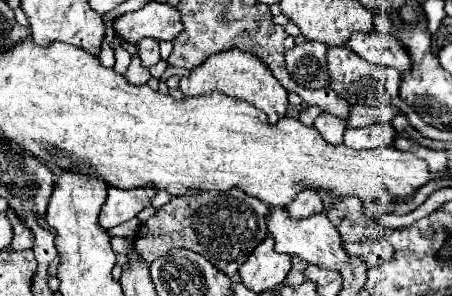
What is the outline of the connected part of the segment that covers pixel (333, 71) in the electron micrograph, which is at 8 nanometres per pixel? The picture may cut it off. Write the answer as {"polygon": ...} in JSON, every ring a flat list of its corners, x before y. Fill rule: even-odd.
{"polygon":[[328,48,326,54,328,66,326,72,330,76,330,88,348,104,360,104,360,106,380,106,380,104,388,104,398,96,398,88,400,88,400,72,394,68,386,68,386,66,376,66,370,64,368,60,360,58,358,54,354,54,352,50,346,48]]}

